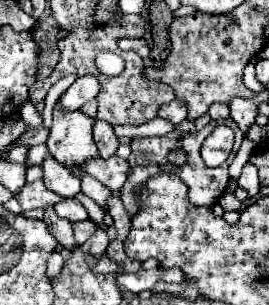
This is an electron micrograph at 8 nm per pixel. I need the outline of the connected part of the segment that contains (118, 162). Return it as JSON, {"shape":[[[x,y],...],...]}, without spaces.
{"shape":[[[113,155],[109,159],[89,159],[85,167],[81,167],[87,175],[93,175],[97,181],[107,185],[111,191],[119,191],[127,179],[129,163],[127,159],[121,159],[119,155]]]}

